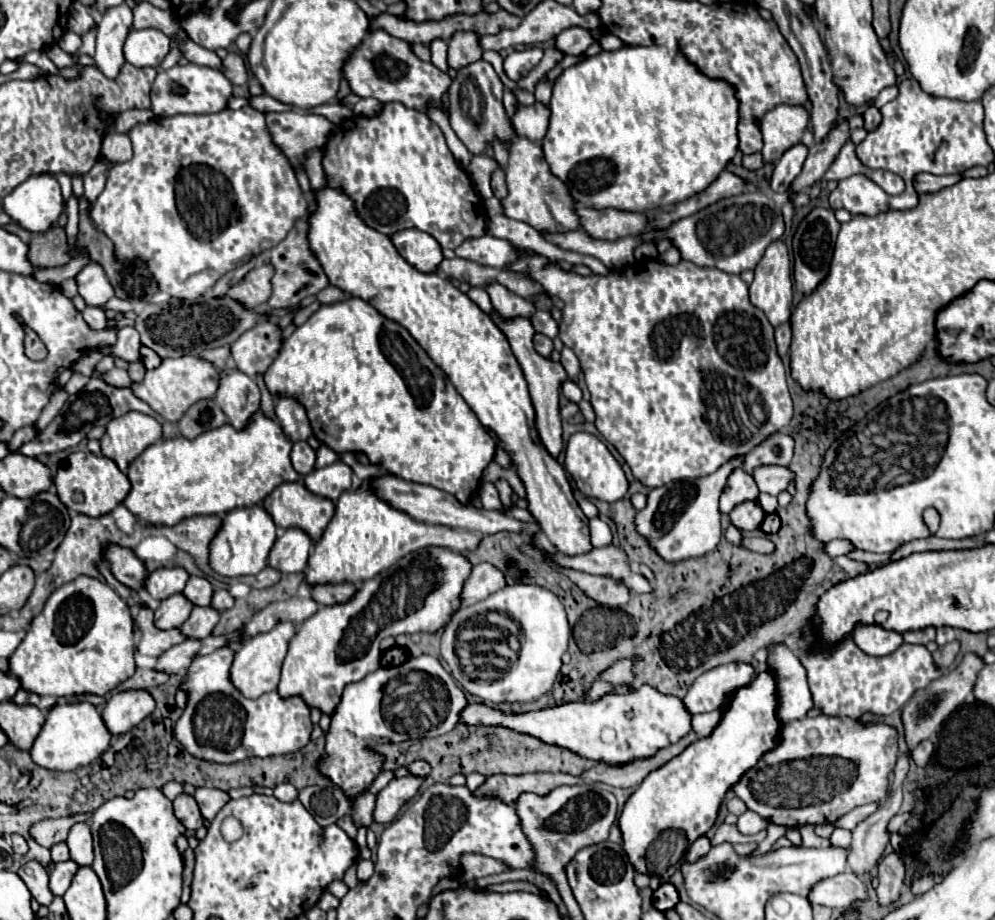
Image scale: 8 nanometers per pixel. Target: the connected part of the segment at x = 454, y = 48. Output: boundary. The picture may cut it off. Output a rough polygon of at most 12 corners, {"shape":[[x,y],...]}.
{"shape":[[453,33],[447,63],[453,69],[481,59],[479,35]]}

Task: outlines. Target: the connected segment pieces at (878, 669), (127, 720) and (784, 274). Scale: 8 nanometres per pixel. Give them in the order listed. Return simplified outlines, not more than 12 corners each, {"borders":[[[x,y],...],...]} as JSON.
{"borders":[[[797,631],[813,707],[891,715],[943,675],[923,645],[863,653]],[[147,691],[115,693],[103,707],[111,735],[139,725],[155,709]],[[771,243],[749,285],[751,303],[773,327],[793,305],[785,243]]]}

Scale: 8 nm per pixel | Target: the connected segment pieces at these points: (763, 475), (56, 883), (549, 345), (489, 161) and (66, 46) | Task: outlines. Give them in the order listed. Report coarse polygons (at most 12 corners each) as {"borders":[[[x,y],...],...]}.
{"borders":[[[763,465],[753,471],[759,491],[779,495],[793,481],[789,467]],[[55,863],[49,873],[53,897],[69,889],[69,881],[77,873],[77,863]],[[535,333],[535,351],[549,357],[553,341],[549,337]],[[475,155],[467,173],[483,199],[493,195],[489,187],[497,161]],[[67,31],[58,45],[67,53],[77,53],[81,37]]]}

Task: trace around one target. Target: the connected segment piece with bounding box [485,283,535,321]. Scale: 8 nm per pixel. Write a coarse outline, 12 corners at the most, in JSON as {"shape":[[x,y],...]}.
{"shape":[[499,283],[485,287],[495,313],[505,321],[535,313],[529,301]]}

